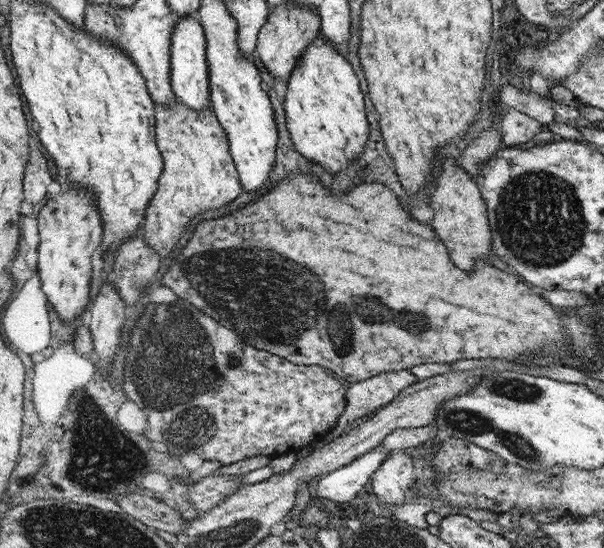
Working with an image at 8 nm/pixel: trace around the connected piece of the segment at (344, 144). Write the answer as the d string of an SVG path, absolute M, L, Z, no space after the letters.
M318 32L312 46L308 46L296 62L296 70L292 70L292 78L286 82L288 90L282 102L294 150L332 172L332 176L346 170L350 162L358 160L370 138L364 94L352 68L354 66L348 64L336 46L332 46L332 42Z

